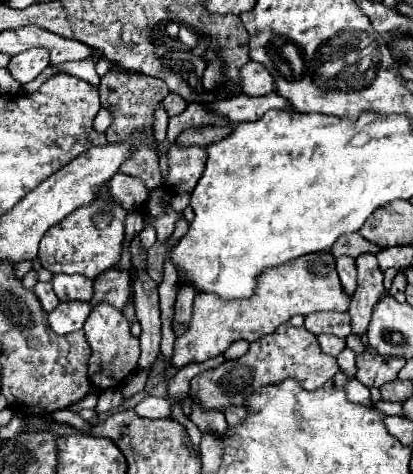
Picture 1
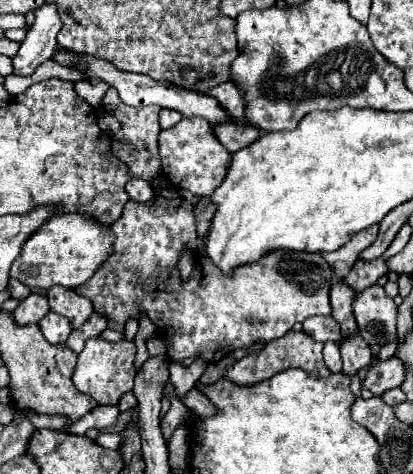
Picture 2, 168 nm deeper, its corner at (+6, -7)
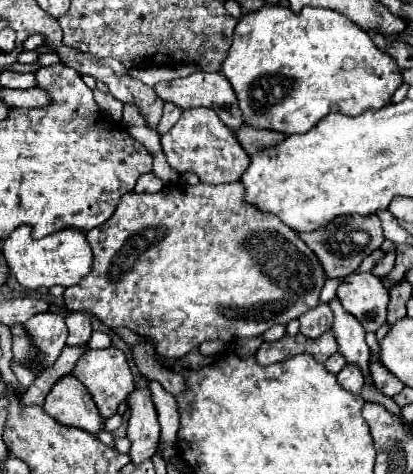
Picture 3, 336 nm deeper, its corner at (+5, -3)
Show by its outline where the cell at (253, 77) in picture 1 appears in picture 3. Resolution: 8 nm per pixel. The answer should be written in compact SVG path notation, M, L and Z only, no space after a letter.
M196 72L188 78L180 78L180 80L170 80L170 82L160 82L154 86L156 94L164 100L164 102L172 102L174 106L186 110L186 108L196 108L196 106L204 106L204 108L212 108L220 120L232 130L236 132L244 122L242 122L242 112L238 108L238 100L236 94L230 86L230 82L226 82L226 78L222 74L214 74L214 72Z

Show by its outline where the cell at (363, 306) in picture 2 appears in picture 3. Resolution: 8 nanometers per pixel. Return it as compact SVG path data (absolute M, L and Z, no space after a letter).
M354 272L342 278L336 290L340 304L360 320L364 330L378 330L386 322L386 306L390 298L378 276L372 272Z

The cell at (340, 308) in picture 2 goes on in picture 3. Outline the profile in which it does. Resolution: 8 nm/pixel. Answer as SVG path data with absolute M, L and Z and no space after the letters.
M334 298L330 302L330 308L334 312L334 334L336 334L336 342L340 346L340 354L346 358L346 364L354 364L362 370L364 378L368 384L372 384L372 378L370 378L370 360L372 360L372 354L370 354L370 348L364 340L364 328L362 324L350 316L350 312L346 312L342 308L342 304L338 304L338 298Z

